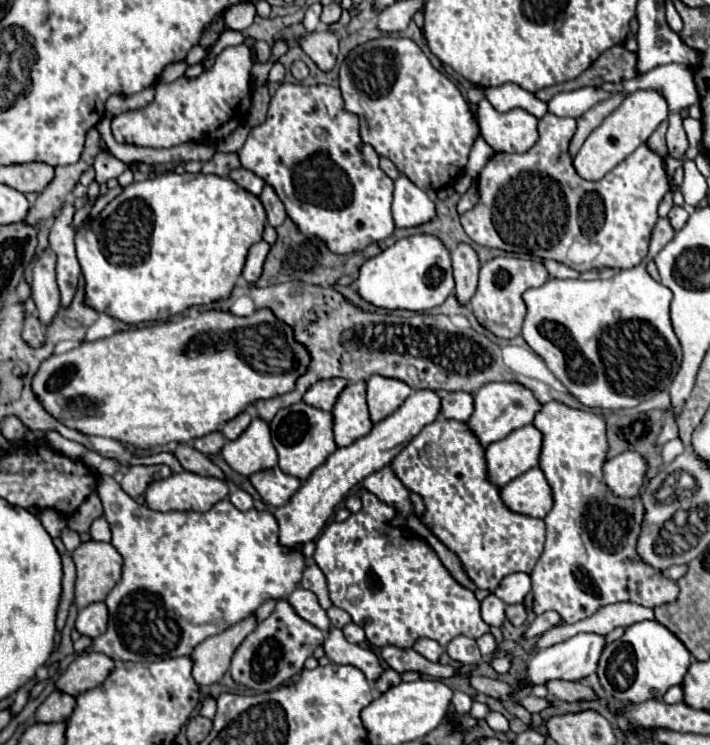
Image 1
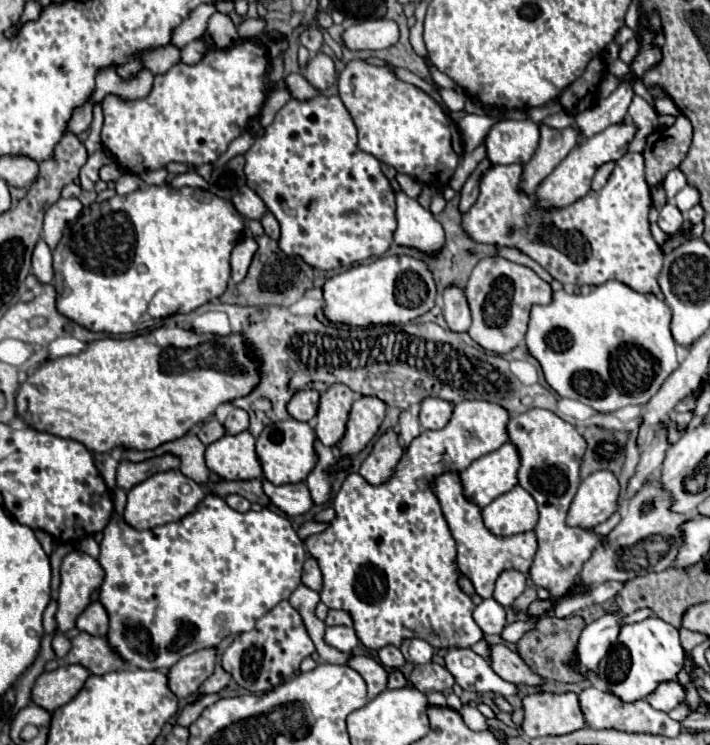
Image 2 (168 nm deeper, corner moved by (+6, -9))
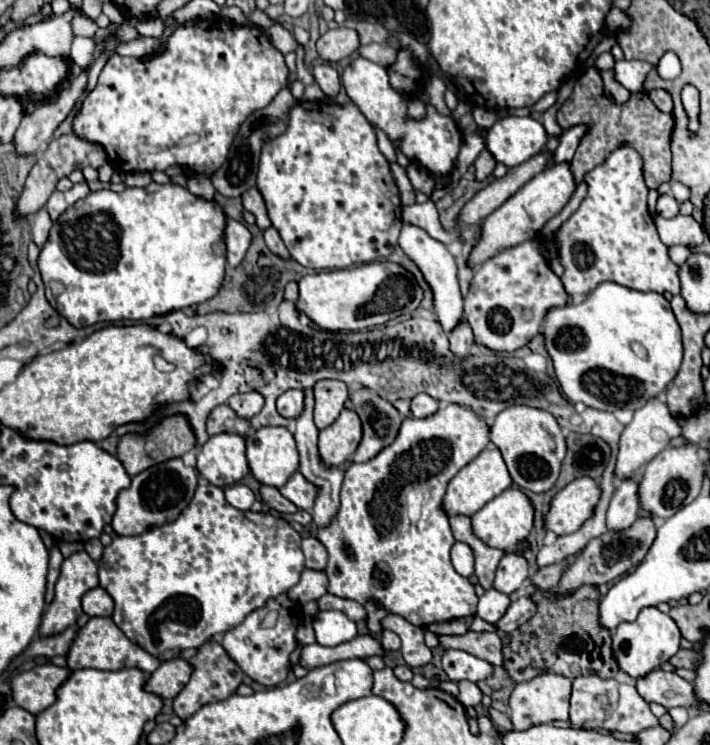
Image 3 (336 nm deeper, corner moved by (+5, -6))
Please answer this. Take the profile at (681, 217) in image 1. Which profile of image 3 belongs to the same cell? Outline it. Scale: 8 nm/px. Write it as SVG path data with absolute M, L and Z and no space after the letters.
M659 195L657 199L657 213L663 217L675 217L679 213L679 203L671 195Z

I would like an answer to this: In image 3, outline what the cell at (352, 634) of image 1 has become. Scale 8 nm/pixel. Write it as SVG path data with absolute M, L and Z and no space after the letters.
M319 611L313 619L315 639L319 645L335 647L357 637L355 623L343 611Z

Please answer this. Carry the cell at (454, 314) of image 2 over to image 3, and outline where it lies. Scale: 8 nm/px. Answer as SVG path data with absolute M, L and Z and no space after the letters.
M463 321L463 323L449 335L449 343L451 343L451 351L453 351L459 359L467 359L467 357L471 355L471 347L475 345L471 327Z

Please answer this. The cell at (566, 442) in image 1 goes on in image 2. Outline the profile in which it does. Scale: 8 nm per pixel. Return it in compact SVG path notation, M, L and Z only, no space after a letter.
M542 408L512 416L508 422L508 434L510 442L520 450L518 482L532 494L540 512L540 520L534 528L538 552L530 566L530 580L532 586L546 588L548 598L552 598L552 604L556 606L562 598L582 596L592 590L592 586L580 582L580 570L592 556L592 550L604 542L604 536L596 534L592 528L572 528L566 524L568 506L580 486L580 458L584 456L586 442L572 424Z

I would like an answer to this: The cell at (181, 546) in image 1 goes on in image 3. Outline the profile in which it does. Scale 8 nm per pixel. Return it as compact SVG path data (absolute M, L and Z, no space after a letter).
M201 483L191 499L191 503L181 511L181 515L173 521L167 523L163 527L153 527L137 537L113 537L113 543L109 547L105 547L105 553L99 561L99 585L103 589L109 591L109 595L115 601L115 611L113 611L113 621L117 623L117 627L139 647L143 647L145 651L149 651L151 655L155 655L159 661L169 661L173 657L177 657L183 649L191 649L191 647L201 647L205 641L213 639L217 633L225 633L227 629L239 625L253 609L263 607L267 599L277 597L281 593L287 593L301 577L305 569L305 559L303 559L303 551L301 551L301 535L283 519L273 517L271 513L255 513L255 511L237 511L235 507L229 507L229 503L225 503L225 495L221 487L209 485L209 483Z

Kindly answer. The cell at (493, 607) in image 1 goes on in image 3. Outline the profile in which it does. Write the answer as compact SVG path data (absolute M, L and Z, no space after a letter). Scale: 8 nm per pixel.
M487 589L481 597L479 597L479 605L477 605L477 615L489 623L497 623L503 613L509 607L509 597L497 589Z

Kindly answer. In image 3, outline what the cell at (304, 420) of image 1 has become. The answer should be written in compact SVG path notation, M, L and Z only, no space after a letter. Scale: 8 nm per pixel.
M261 427L245 437L251 475L261 485L281 487L297 469L299 453L285 427Z

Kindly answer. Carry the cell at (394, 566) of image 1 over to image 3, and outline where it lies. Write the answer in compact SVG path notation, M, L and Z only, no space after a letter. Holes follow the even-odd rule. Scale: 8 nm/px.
M447 405L439 411L435 411L433 415L425 417L425 419L417 419L417 417L405 417L401 427L399 427L399 433L397 433L397 439L385 447L385 451L379 451L373 459L365 461L365 463L351 463L347 469L345 469L345 477L343 477L343 485L341 485L341 509L339 509L339 515L331 521L331 525L323 527L323 529L315 529L315 537L327 547L329 551L329 563L325 567L325 573L329 577L329 593L331 595L337 595L337 597L345 597L345 599L355 599L359 603L365 605L367 609L367 625L369 625L369 631L371 633L381 633L383 627L381 627L381 619L385 617L385 613L397 613L401 617L405 617L407 621L411 621L413 625L419 625L419 627L427 627L429 623L433 621L449 621L449 619L459 619L459 617L467 617L467 615L475 615L475 607L477 607L477 595L475 595L475 589L471 585L471 581L463 575L459 575L453 565L451 565L451 557L449 557L449 549L453 547L455 539L453 539L453 533L451 533L451 527L449 527L449 519L447 515L443 513L443 507L441 507L441 501L443 501L443 495L447 491L447 483L449 479L459 471L463 469L467 463L471 463L485 447L489 445L489 429L485 425L485 421L481 417L477 417L471 409L465 409L461 405ZM345 547L349 547L353 551L355 557L349 557L345 555Z

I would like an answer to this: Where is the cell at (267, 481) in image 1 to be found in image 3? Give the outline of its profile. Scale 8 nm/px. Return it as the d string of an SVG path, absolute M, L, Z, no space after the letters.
M295 471L295 473L291 475L291 479L281 487L281 493L283 493L289 501L293 501L299 509L307 511L307 509L313 507L317 495L319 495L319 487L313 485L313 483L309 483L299 471Z

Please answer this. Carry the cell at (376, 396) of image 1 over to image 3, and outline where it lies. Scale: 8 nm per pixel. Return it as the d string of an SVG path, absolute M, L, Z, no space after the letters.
M343 409L341 415L319 431L319 459L327 467L341 467L361 441L361 421L355 411Z

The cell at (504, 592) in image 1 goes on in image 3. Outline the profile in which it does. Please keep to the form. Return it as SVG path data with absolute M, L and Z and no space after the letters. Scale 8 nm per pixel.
M505 551L497 573L495 573L495 583L493 587L505 595L513 593L515 589L519 589L529 577L529 567L527 567L527 559L515 551Z

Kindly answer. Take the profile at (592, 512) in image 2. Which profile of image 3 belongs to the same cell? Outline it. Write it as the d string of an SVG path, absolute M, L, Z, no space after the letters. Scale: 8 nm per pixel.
M581 477L581 479L575 479L573 483L569 483L567 487L563 487L549 503L549 511L545 513L543 517L543 527L545 531L553 531L555 535L569 535L569 533L575 533L593 513L595 505L599 501L599 485L597 481L593 481L591 477Z

